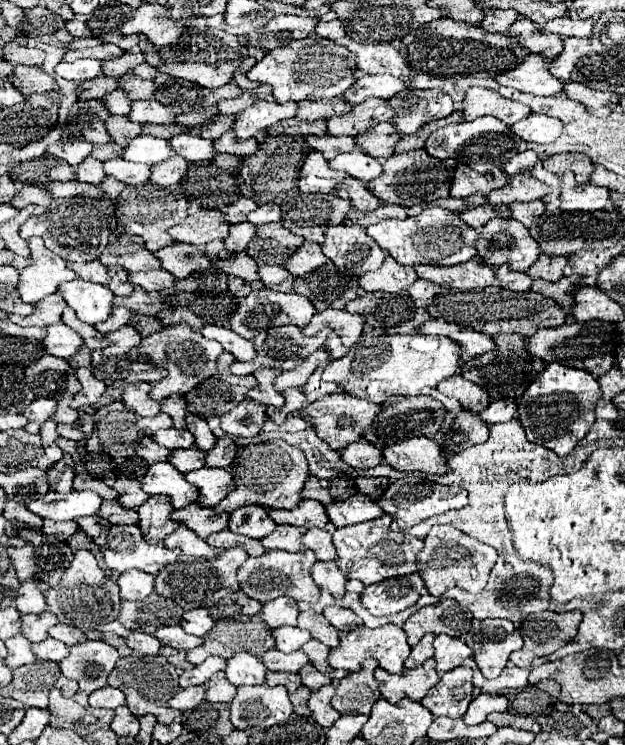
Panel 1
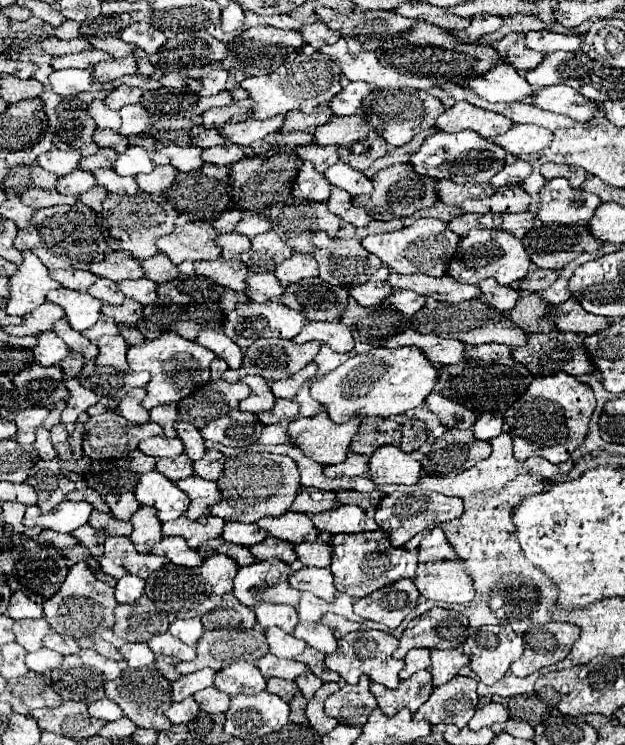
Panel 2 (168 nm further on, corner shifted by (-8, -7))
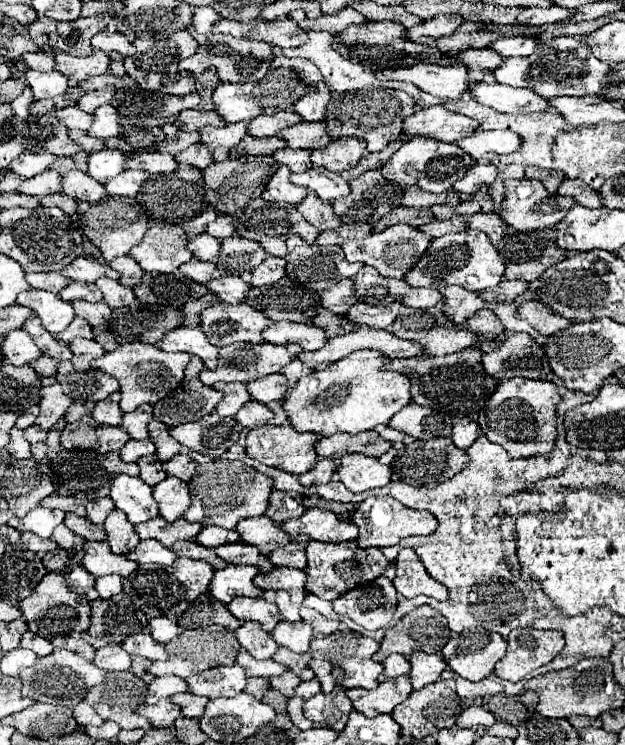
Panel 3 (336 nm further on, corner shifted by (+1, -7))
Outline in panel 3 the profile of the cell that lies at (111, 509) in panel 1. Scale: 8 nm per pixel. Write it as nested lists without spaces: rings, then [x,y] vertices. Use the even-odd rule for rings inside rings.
[[[65,514],[63,524],[75,532],[77,536],[81,536],[83,540],[105,540],[105,530],[103,526],[97,526],[93,522],[89,522],[87,518],[81,518],[77,514]]]

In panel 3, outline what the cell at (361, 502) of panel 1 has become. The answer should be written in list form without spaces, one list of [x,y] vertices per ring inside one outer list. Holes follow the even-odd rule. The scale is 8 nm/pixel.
[[[311,508],[299,518],[289,518],[283,524],[279,524],[279,528],[283,532],[287,532],[289,536],[307,534],[311,540],[319,540],[319,542],[339,544],[339,542],[347,542],[347,540],[357,540],[355,524],[343,522],[343,520],[339,520],[337,514],[333,514],[329,510],[325,512],[319,508]]]

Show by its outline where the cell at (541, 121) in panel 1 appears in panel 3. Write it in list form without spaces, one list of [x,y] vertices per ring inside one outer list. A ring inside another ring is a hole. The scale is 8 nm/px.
[[[477,130],[475,134],[471,134],[467,138],[461,138],[455,144],[465,154],[475,158],[477,162],[489,162],[495,156],[511,154],[511,152],[519,150],[521,138],[513,132],[509,132],[509,130],[491,130],[491,132]]]

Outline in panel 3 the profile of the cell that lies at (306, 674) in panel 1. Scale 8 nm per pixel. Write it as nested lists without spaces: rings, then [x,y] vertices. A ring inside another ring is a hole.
[[[283,672],[281,676],[273,676],[273,678],[269,678],[269,686],[273,688],[273,690],[279,690],[283,696],[291,696],[291,692],[295,692],[295,688],[299,686],[299,678],[293,674],[293,672]]]

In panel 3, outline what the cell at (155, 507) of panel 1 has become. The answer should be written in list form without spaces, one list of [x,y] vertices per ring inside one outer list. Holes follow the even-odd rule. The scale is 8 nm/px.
[[[113,510],[107,516],[103,528],[107,534],[107,544],[111,546],[113,554],[127,554],[131,552],[131,548],[135,548],[135,544],[139,544],[139,538],[135,536],[131,522],[119,510]]]

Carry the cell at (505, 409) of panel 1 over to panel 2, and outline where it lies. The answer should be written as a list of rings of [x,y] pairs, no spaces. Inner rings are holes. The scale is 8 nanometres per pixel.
[[[484,412],[484,414],[480,414],[480,418],[476,420],[476,426],[472,426],[472,430],[474,430],[476,438],[492,440],[504,432],[504,426],[506,426],[506,422],[502,416],[498,416],[494,412]]]

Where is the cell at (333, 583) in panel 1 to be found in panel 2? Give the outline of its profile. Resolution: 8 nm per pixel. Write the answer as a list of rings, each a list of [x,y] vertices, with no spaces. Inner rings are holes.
[[[302,568],[300,572],[296,572],[292,576],[292,580],[288,580],[292,584],[292,588],[298,590],[308,590],[320,598],[324,598],[326,602],[334,602],[336,600],[336,586],[334,586],[334,576],[330,572],[330,568]]]

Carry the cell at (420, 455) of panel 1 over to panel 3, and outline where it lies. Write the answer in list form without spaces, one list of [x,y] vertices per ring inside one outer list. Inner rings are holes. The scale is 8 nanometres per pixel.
[[[347,454],[337,462],[339,480],[351,492],[367,492],[391,482],[391,468],[381,464],[377,458]]]

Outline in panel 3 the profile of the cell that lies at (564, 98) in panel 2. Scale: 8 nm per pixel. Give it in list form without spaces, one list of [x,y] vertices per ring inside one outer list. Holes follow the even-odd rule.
[[[477,82],[475,86],[469,88],[469,92],[479,104],[489,106],[497,112],[505,112],[505,114],[511,114],[511,112],[531,114],[531,112],[549,110],[547,100],[543,100],[541,96],[535,96],[535,92],[527,92],[525,88]]]

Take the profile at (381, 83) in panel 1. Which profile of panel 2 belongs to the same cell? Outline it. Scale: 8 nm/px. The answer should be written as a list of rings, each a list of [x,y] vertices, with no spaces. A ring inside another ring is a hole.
[[[346,82],[342,92],[332,98],[330,106],[338,116],[352,116],[362,112],[364,98],[374,92],[374,86],[368,82]]]

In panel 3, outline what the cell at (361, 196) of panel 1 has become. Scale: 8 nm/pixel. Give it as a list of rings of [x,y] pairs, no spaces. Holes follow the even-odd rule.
[[[309,192],[295,208],[297,208],[297,212],[299,212],[309,224],[313,224],[319,232],[337,228],[337,226],[341,224],[341,220],[333,214],[331,204],[317,200],[317,196],[311,196],[311,192]]]

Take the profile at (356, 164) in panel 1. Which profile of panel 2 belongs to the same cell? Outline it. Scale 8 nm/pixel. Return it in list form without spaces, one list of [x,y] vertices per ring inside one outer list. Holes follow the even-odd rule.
[[[336,162],[334,166],[330,166],[324,176],[328,178],[330,184],[350,192],[352,196],[360,196],[360,194],[368,194],[372,192],[372,180],[368,176],[364,176],[362,172],[350,168],[346,162]]]

